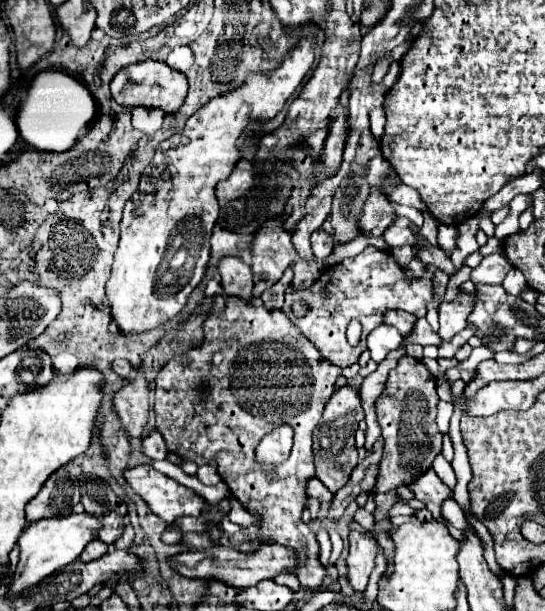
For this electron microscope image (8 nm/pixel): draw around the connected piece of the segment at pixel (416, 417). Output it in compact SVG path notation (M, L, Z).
M399 359L397 367L389 373L389 379L385 383L385 389L381 397L377 399L377 421L383 431L385 447L383 447L383 461L379 469L377 483L373 487L375 493L375 535L377 541L385 553L387 567L383 577L393 575L393 539L391 539L391 519L389 511L397 503L397 487L409 485L413 477L419 477L425 473L425 469L431 469L433 459L441 453L441 439L443 435L437 429L435 417L437 417L437 403L439 397L435 393L435 379L427 371L427 367L417 359Z

